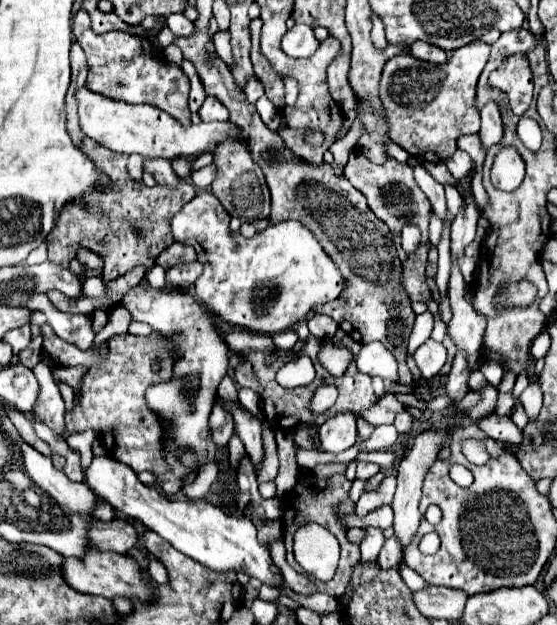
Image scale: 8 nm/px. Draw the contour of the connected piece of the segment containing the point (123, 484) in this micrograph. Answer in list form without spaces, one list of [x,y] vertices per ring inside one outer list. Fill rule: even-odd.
[[[94,455],[92,463],[84,469],[86,485],[104,501],[108,501],[118,513],[138,519],[148,529],[156,531],[162,539],[174,545],[178,551],[196,559],[212,571],[246,571],[248,577],[258,579],[270,587],[284,583],[282,573],[274,573],[274,561],[268,545],[258,541],[258,529],[244,515],[232,515],[218,505],[204,499],[200,501],[168,501],[154,487],[140,483],[138,475],[122,461],[110,455]]]

